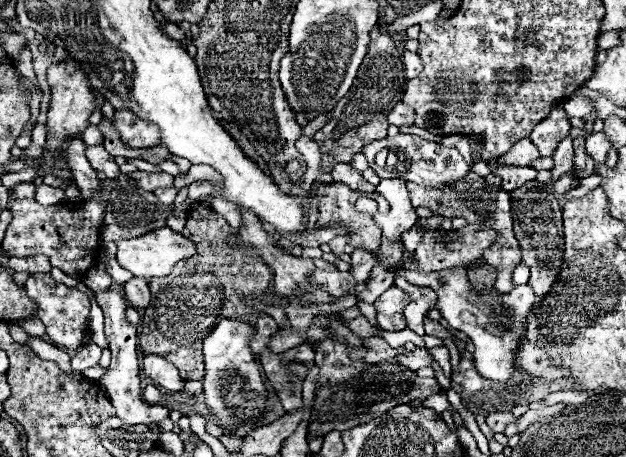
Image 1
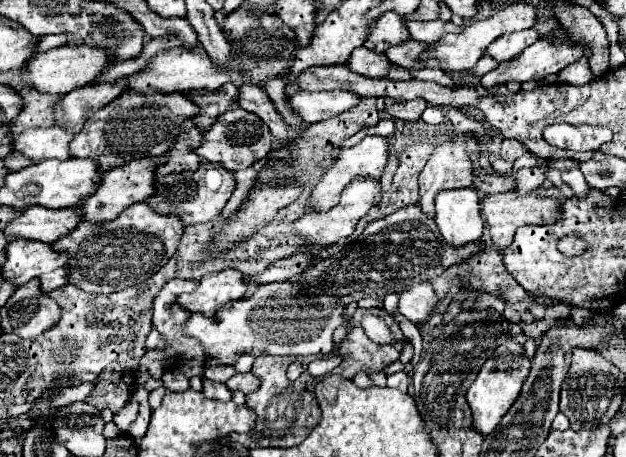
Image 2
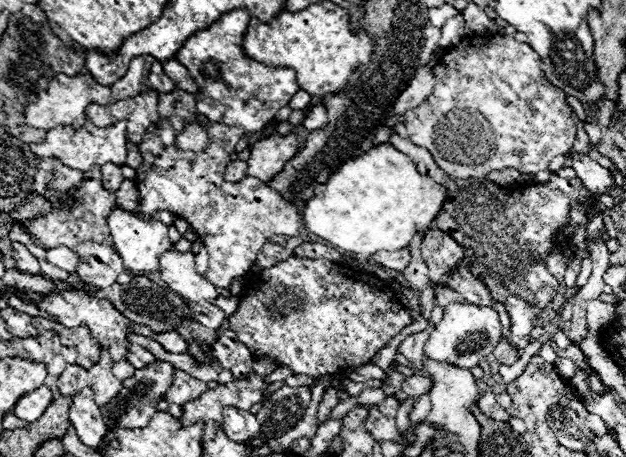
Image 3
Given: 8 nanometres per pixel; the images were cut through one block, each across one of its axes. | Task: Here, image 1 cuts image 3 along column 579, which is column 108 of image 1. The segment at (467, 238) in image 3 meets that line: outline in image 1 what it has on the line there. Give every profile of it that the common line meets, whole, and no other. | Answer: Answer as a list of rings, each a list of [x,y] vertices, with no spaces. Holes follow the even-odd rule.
[[[102,180],[96,196],[84,200],[76,210],[72,210],[68,202],[42,206],[32,196],[16,198],[12,208],[12,222],[2,240],[2,250],[18,258],[44,254],[48,256],[52,266],[64,270],[68,276],[76,280],[82,280],[84,274],[96,262],[94,250],[100,246],[100,230],[104,224],[104,210],[108,204],[108,196],[112,192],[112,184],[114,184],[112,180]]]

